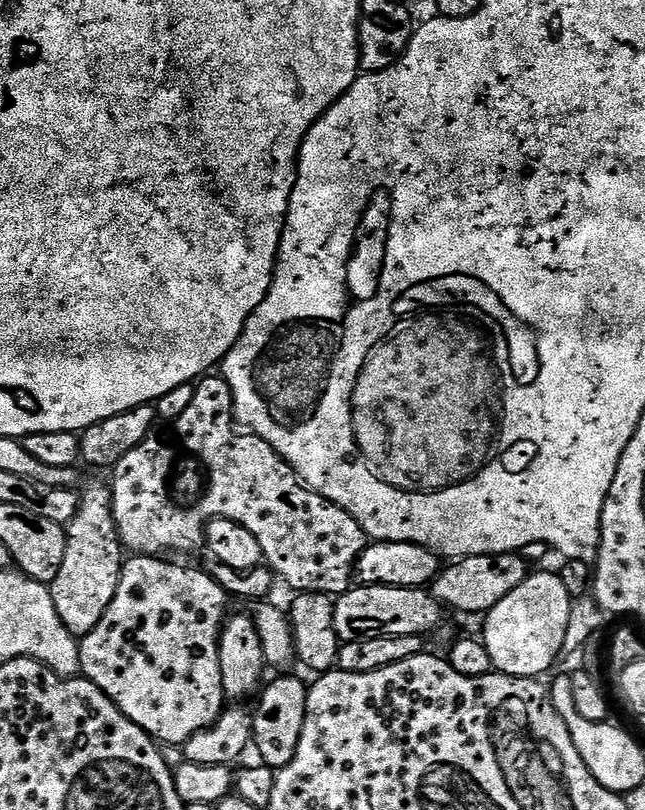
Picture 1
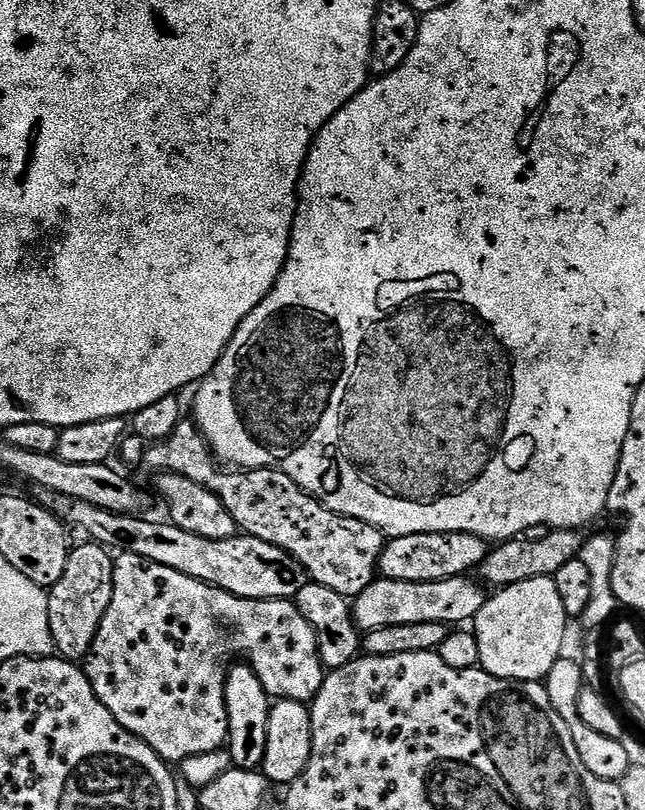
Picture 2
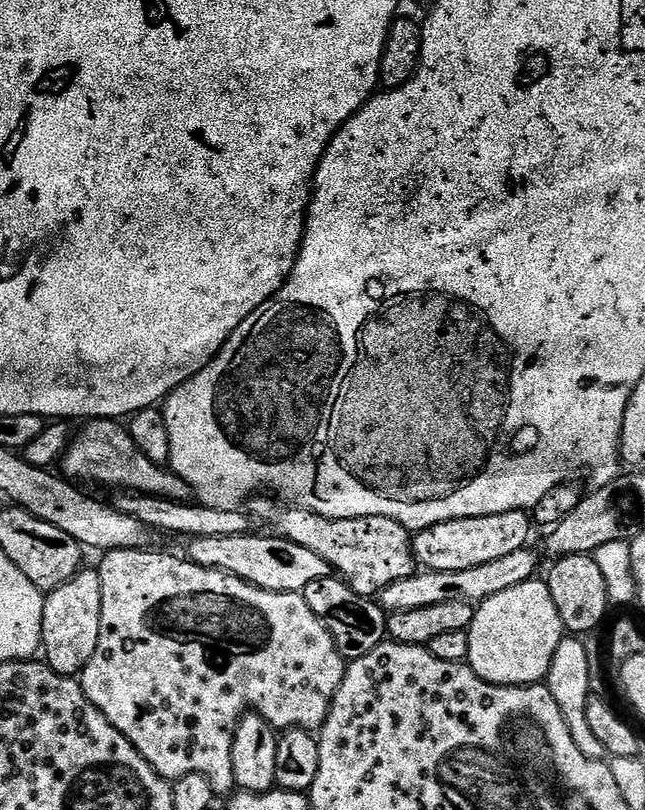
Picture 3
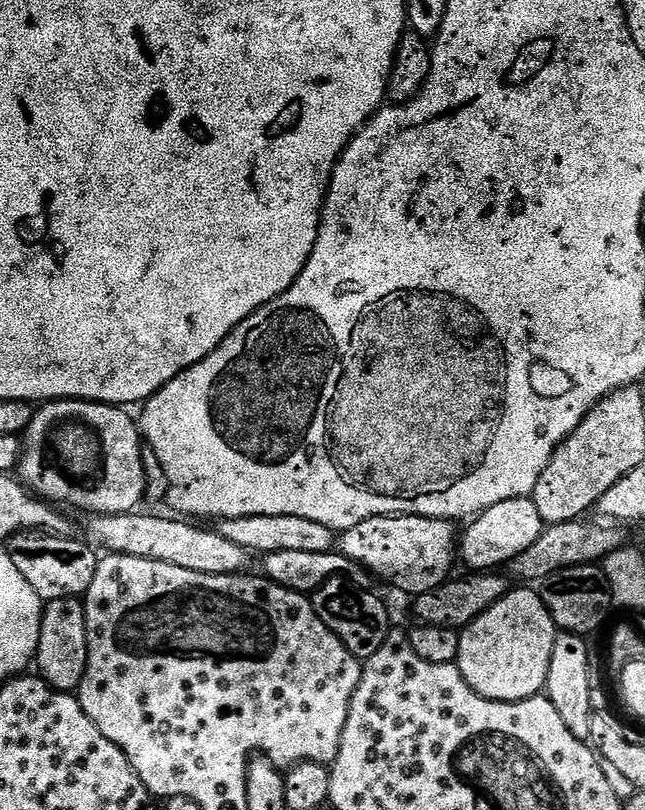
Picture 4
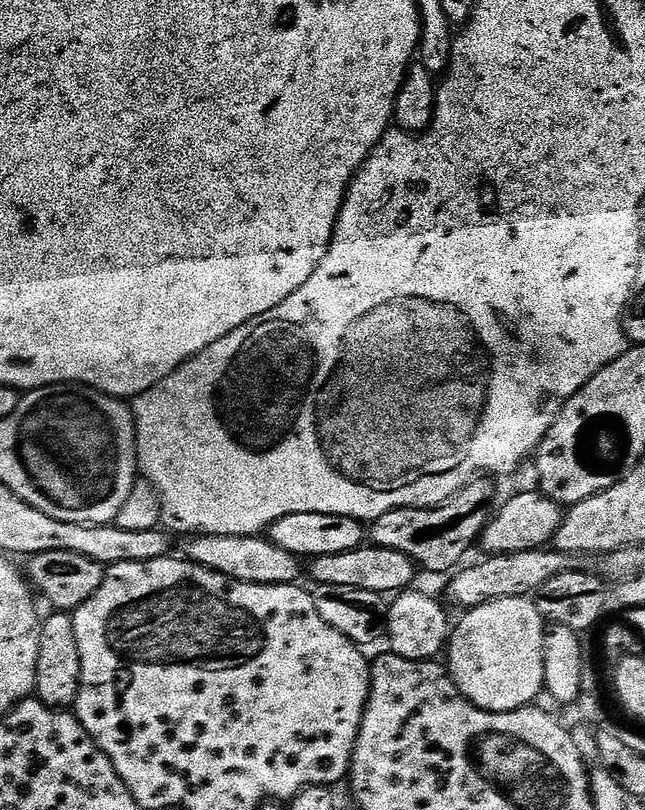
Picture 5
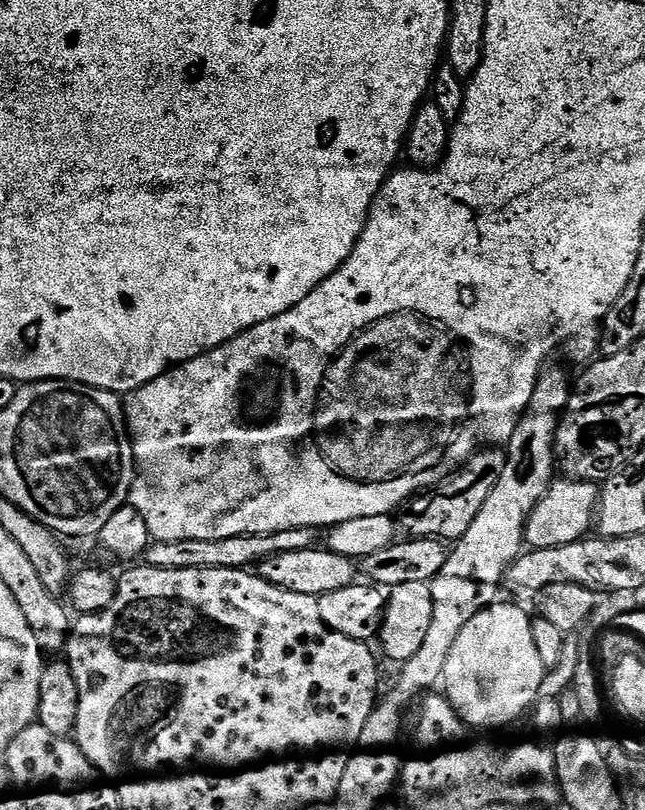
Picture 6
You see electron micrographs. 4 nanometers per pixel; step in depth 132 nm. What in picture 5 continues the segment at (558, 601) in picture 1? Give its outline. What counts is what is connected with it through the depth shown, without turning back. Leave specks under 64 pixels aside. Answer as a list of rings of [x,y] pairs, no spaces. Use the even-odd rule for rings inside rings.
[[[527,596],[498,598],[477,608],[467,609],[460,621],[455,621],[446,645],[446,667],[462,695],[488,712],[513,712],[529,707],[536,695],[544,690],[544,633],[546,621],[535,599]]]

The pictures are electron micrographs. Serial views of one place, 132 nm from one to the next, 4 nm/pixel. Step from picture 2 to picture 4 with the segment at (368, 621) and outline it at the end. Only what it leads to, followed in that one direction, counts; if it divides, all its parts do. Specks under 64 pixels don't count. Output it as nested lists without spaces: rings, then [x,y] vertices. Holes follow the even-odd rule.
[[[583,519],[550,524],[544,529],[544,533],[530,546],[530,550],[522,550],[518,558],[514,558],[510,565],[513,577],[517,576],[520,582],[538,582],[546,578],[546,574],[554,574],[563,568],[570,566],[582,566],[583,564],[599,565],[611,552],[617,552],[625,543],[624,536],[616,526],[600,524],[584,524]],[[608,527],[608,528],[603,528]],[[617,528],[617,529],[616,529]],[[532,580],[532,581],[528,581]]]

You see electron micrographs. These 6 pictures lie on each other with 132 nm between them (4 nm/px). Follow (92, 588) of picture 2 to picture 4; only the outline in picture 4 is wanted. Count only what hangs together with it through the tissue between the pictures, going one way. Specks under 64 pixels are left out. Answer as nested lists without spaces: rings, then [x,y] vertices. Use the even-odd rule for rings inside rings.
[[[67,596],[47,601],[42,614],[38,650],[34,661],[35,671],[50,687],[58,689],[59,692],[75,693],[86,674],[87,661],[88,635],[83,599]]]

